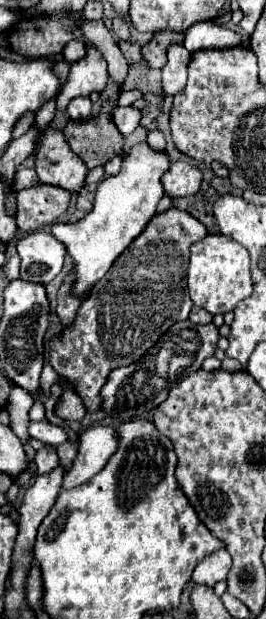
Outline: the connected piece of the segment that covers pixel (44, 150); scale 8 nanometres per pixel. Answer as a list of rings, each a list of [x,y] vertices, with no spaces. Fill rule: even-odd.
[[[47,126],[39,132],[37,138],[35,172],[39,176],[39,182],[43,184],[79,192],[85,186],[89,168],[77,154],[73,154],[63,132]]]

